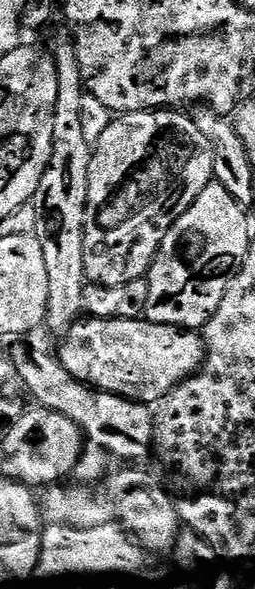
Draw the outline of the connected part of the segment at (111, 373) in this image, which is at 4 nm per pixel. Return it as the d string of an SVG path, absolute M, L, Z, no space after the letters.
M80 319L72 329L62 334L60 341L63 342L57 348L57 356L69 375L103 393L115 393L119 397L128 397L130 401L144 403L159 402L162 397L172 393L186 377L194 377L205 356L203 338L198 332L177 329L174 325L155 325L146 319Z

